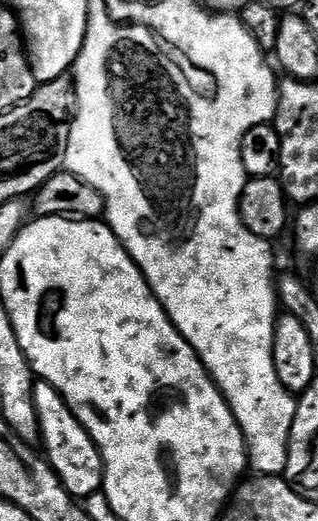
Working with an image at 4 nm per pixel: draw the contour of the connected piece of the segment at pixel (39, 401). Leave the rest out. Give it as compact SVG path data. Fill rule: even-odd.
M36 382L32 385L32 401L40 423L42 452L55 470L60 485L73 498L87 498L101 491L104 486L104 463L100 451L76 415L68 409L68 403L62 399L60 392L54 390L54 386Z

